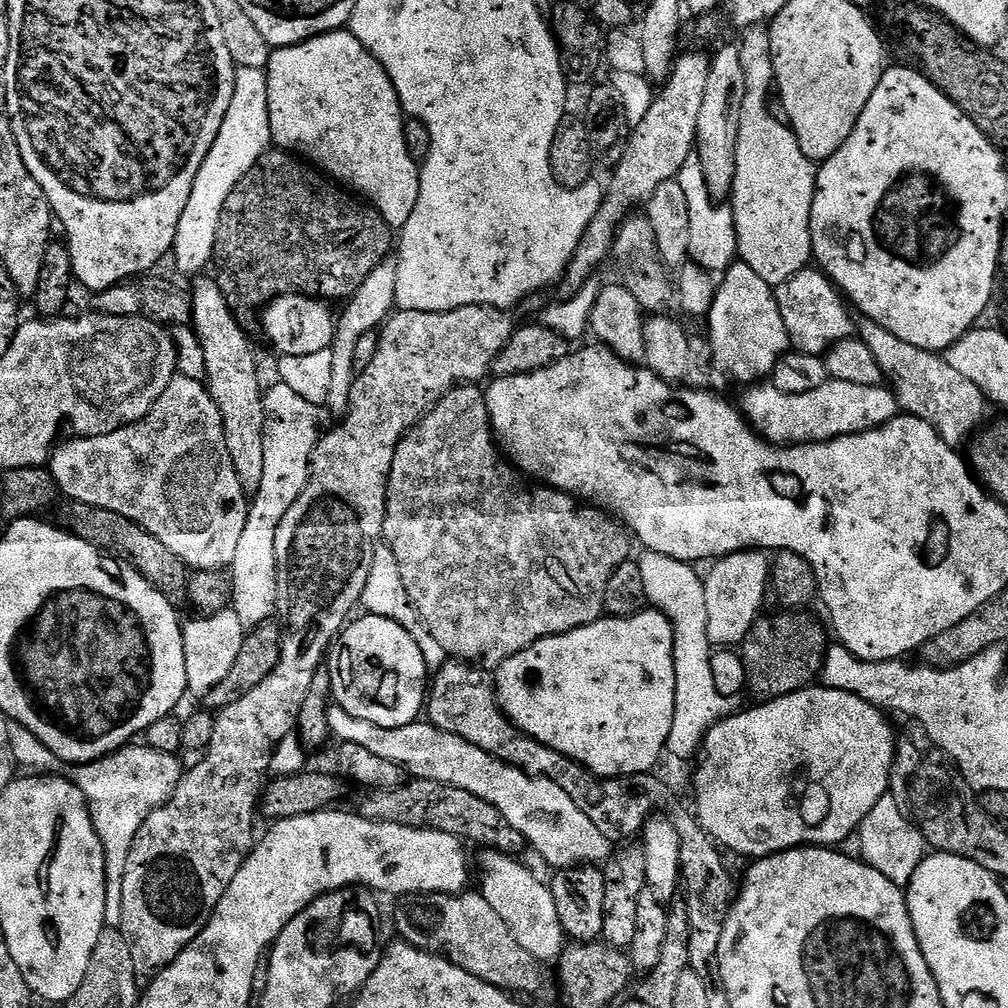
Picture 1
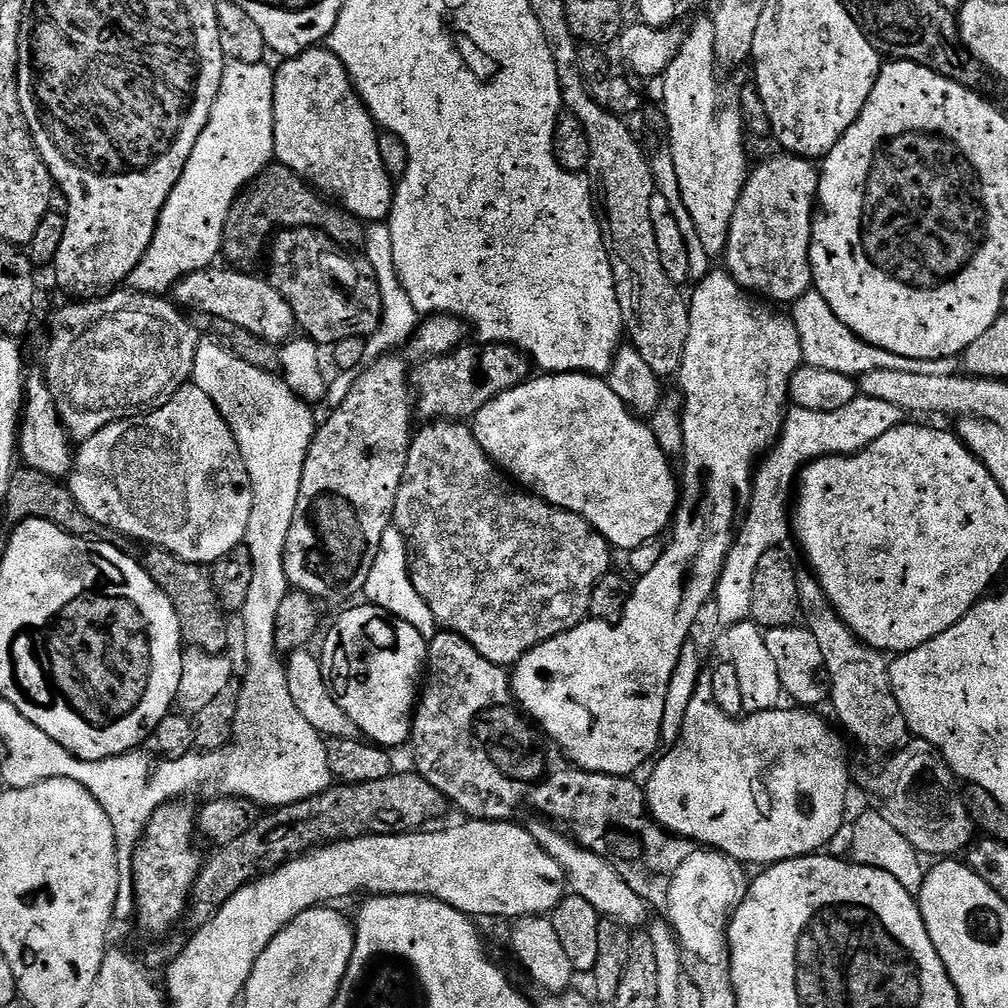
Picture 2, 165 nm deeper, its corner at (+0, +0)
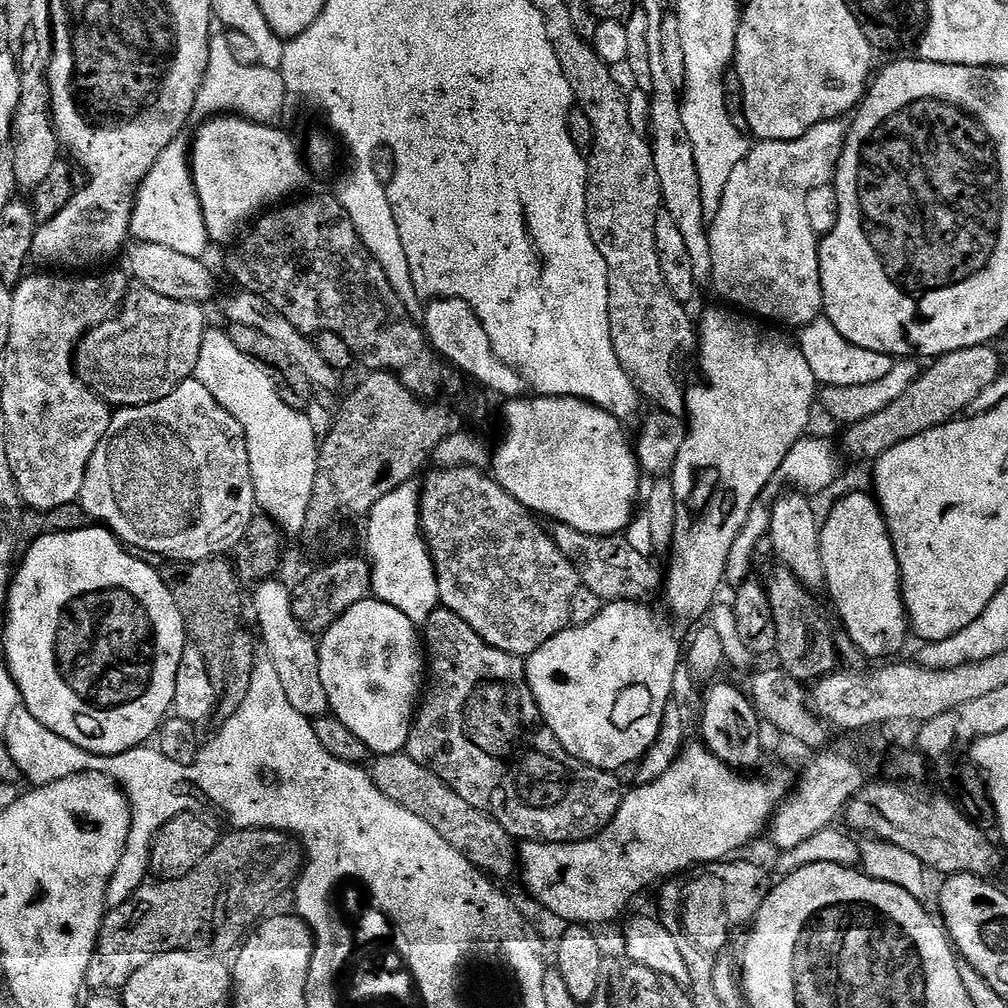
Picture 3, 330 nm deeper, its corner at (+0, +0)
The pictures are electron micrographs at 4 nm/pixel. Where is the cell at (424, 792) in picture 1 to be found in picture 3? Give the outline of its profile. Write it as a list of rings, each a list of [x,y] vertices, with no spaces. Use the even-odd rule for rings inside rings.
[[[246,828],[229,833],[221,844],[213,843],[208,853],[182,878],[160,880],[154,882],[156,884],[145,882],[131,893],[133,896],[129,900],[122,901],[113,912],[111,909],[105,915],[100,936],[96,939],[96,951],[90,958],[84,979],[85,985],[92,988],[93,993],[124,989],[126,982],[143,964],[163,952],[193,952],[207,956],[224,954],[220,952],[227,948],[235,949],[247,937],[253,925],[269,911],[267,908],[279,894],[280,887],[301,871],[302,852],[289,833],[276,832],[272,828]]]

